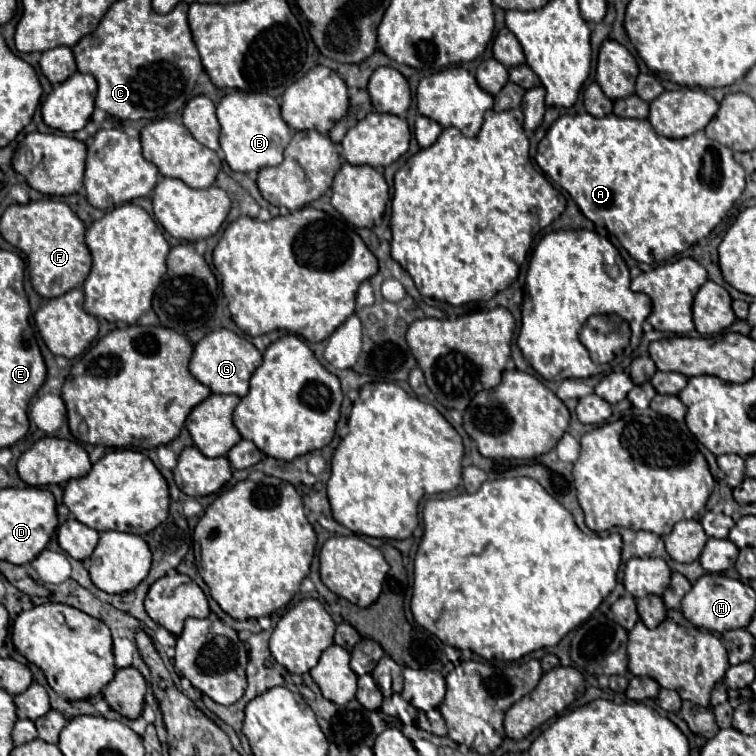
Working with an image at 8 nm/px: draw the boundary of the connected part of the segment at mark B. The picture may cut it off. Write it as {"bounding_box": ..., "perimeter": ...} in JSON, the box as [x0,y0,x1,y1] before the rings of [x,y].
{"bounding_box":[217,91,291,173],"perimeter":[[[233,91],[217,103],[217,119],[221,125],[219,143],[225,153],[225,161],[233,171],[249,173],[261,167],[279,165],[283,149],[291,141],[291,129],[279,115],[279,103],[267,93]]]}

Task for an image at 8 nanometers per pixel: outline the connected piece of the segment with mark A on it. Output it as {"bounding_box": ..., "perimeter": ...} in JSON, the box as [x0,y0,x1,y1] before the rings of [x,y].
{"bounding_box":[535,113,745,265],"perimeter":[[[583,113],[583,115],[563,115],[563,117],[559,117],[549,127],[547,135],[541,139],[541,143],[537,147],[535,161],[537,161],[537,165],[541,167],[541,171],[547,177],[551,177],[557,185],[561,185],[571,195],[571,199],[585,213],[585,217],[595,223],[597,231],[605,229],[609,235],[615,235],[617,241],[629,251],[629,255],[635,261],[641,261],[641,263],[650,265],[661,264],[668,260],[669,257],[673,257],[677,253],[683,253],[685,249],[689,249],[691,245],[695,245],[699,239],[705,239],[711,233],[711,229],[727,215],[727,211],[731,209],[731,205],[735,203],[735,199],[739,199],[741,193],[743,193],[743,189],[745,189],[745,171],[735,161],[733,151],[729,147],[725,147],[725,145],[709,139],[703,131],[697,131],[697,133],[693,133],[689,137],[683,137],[683,139],[669,139],[669,137],[657,135],[647,119],[627,119],[627,117],[617,117],[613,113],[611,115],[605,115],[605,117],[593,117],[589,113]]]}

